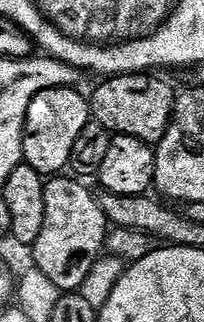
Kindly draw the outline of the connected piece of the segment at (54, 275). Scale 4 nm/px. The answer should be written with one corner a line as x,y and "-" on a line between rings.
52,176
44,183
46,218
31,250
35,269
45,273
61,292
76,292
105,253
110,223
94,194
92,198
82,183
75,182
80,181
75,177
64,177

